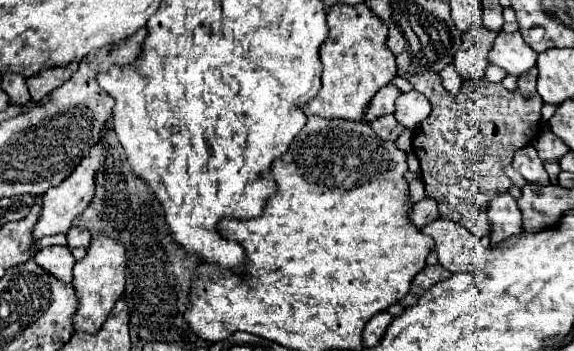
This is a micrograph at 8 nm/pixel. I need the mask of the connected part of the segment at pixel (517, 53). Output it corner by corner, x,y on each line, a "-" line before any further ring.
499,33
491,49
491,63
503,67
511,75
521,75
535,67
537,53
523,41
521,33

